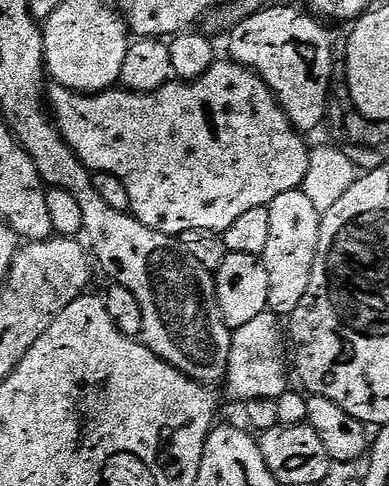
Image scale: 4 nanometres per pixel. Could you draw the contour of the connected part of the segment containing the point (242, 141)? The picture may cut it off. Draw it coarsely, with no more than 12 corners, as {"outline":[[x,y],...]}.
{"outline":[[253,70],[152,94],[47,87],[132,217],[222,232],[310,146]]}

